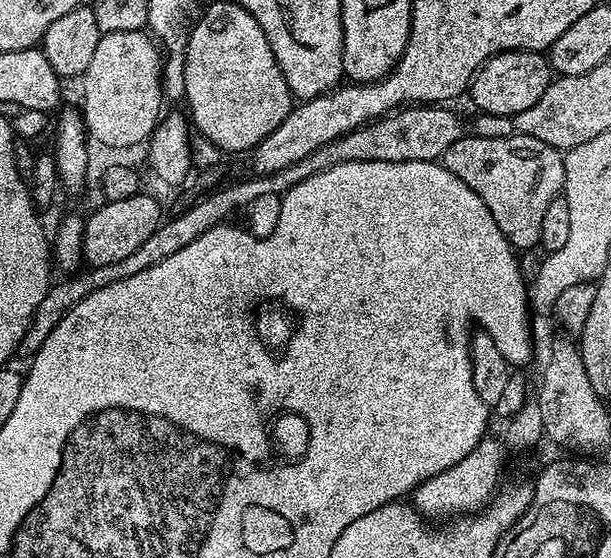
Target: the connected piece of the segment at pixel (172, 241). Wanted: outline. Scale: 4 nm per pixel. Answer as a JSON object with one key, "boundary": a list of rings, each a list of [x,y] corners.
{"boundary":[[[416,103],[411,107],[401,107],[383,117],[376,118],[366,125],[359,125],[354,131],[326,143],[318,151],[310,151],[306,159],[298,159],[290,167],[277,173],[249,176],[249,181],[236,181],[233,185],[223,184],[221,187],[203,194],[201,201],[193,203],[189,209],[181,211],[177,217],[161,220],[160,226],[126,259],[119,263],[110,263],[106,267],[88,267],[75,275],[68,275],[65,281],[49,284],[46,295],[42,295],[42,303],[38,303],[38,312],[28,324],[26,335],[20,341],[19,352],[25,355],[36,353],[46,343],[46,335],[62,323],[62,319],[86,295],[98,291],[102,287],[110,287],[110,283],[122,283],[122,279],[130,279],[130,275],[138,275],[138,271],[146,271],[154,267],[154,263],[162,263],[162,259],[170,259],[182,247],[194,243],[194,239],[206,235],[219,225],[227,225],[239,213],[252,212],[254,232],[258,237],[268,237],[274,231],[276,220],[280,214],[280,198],[290,191],[302,179],[310,179],[310,175],[318,175],[322,171],[330,171],[330,167],[338,167],[342,163],[406,163],[407,161],[435,161],[443,158],[446,147],[458,143],[466,135],[466,121],[444,103]]]}

